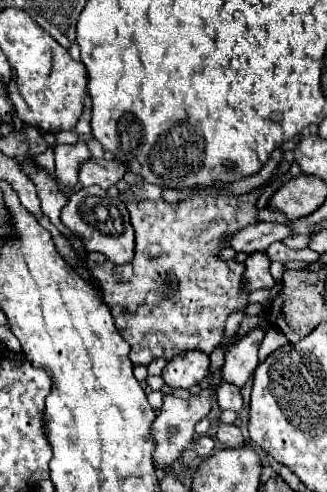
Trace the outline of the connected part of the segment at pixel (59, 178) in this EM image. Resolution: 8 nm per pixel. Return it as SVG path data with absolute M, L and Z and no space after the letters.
M80 140L74 146L56 146L56 168L54 168L54 178L58 184L64 188L76 188L78 184L78 166L82 158L90 158L90 152L86 144Z

